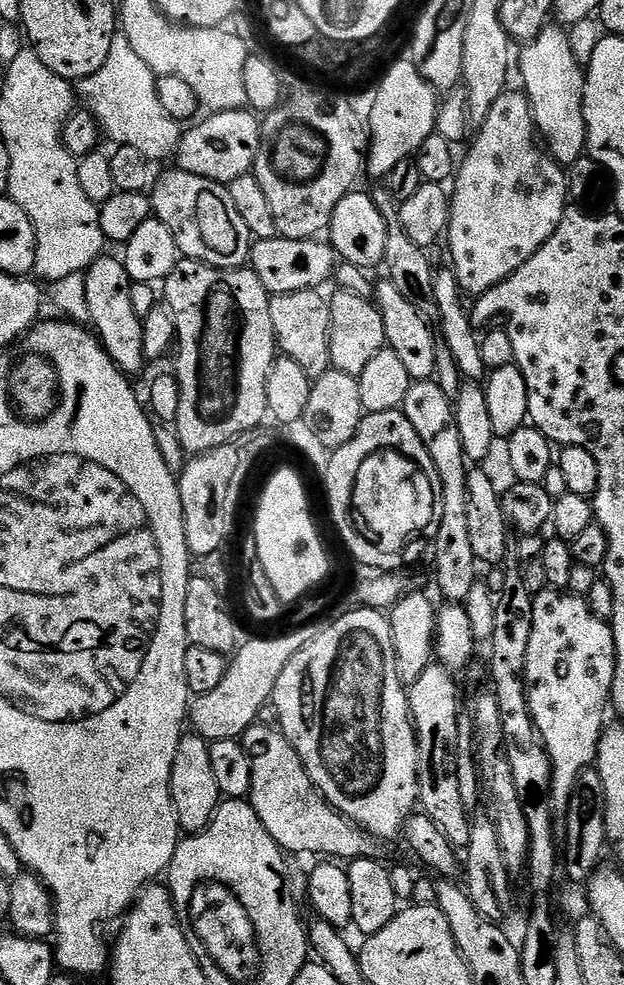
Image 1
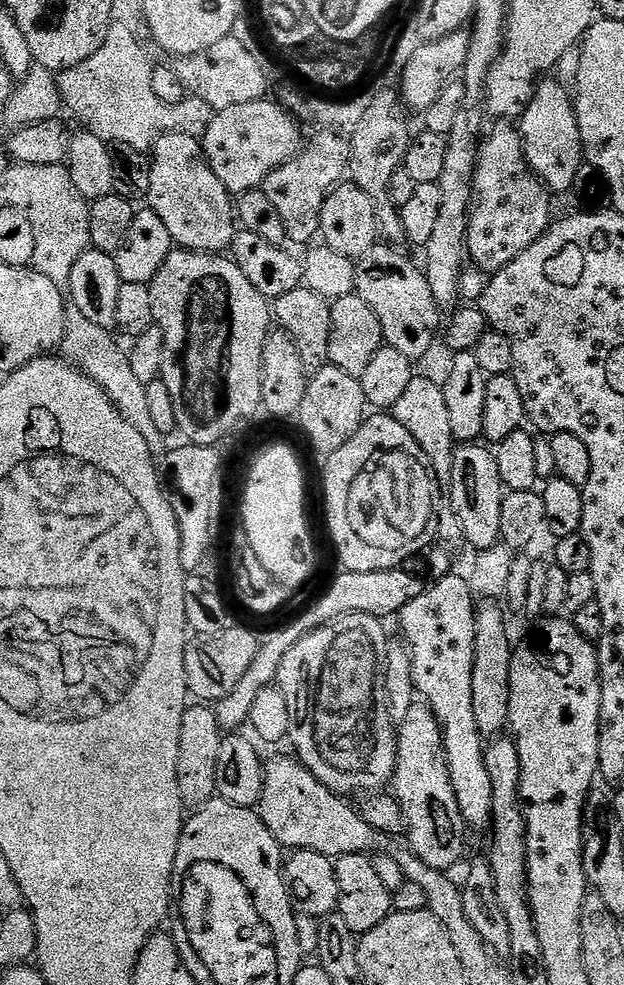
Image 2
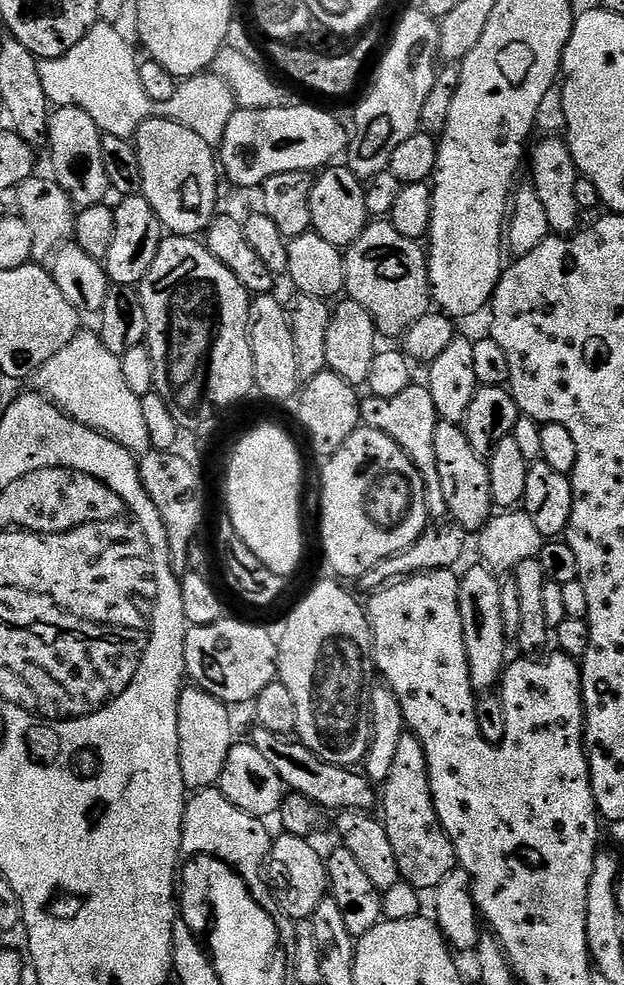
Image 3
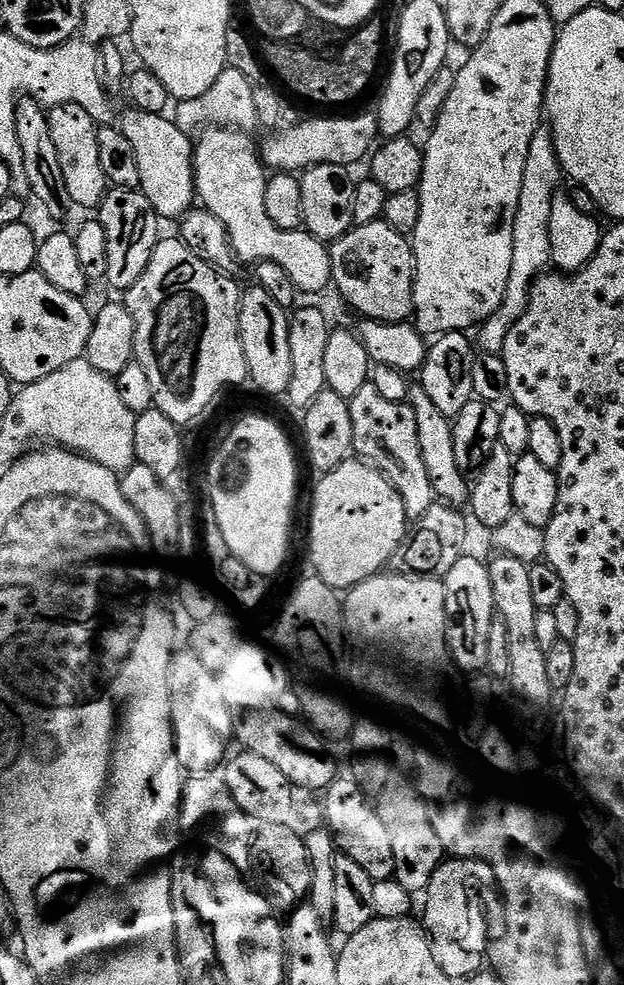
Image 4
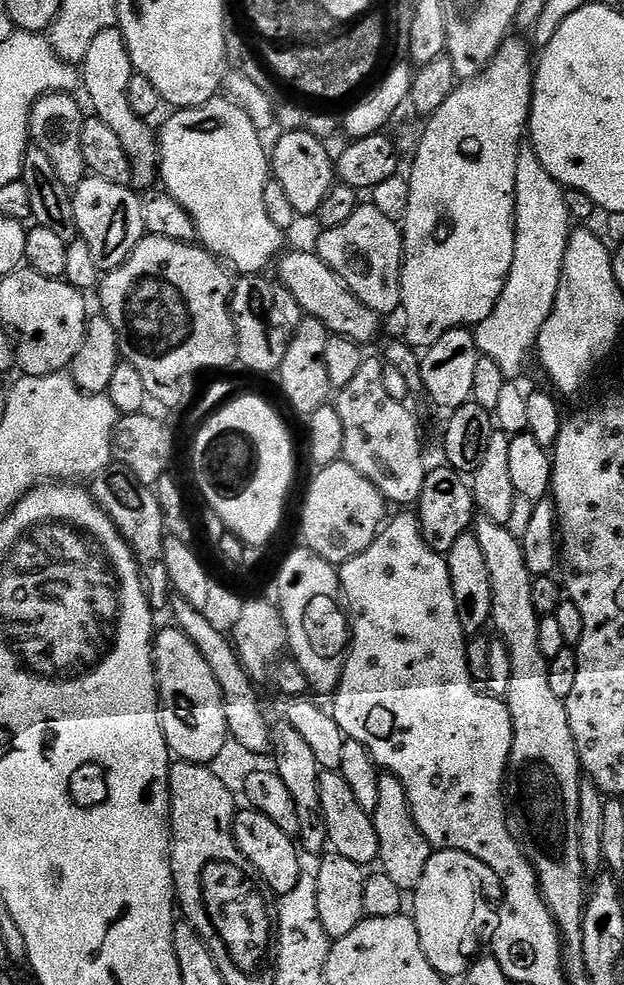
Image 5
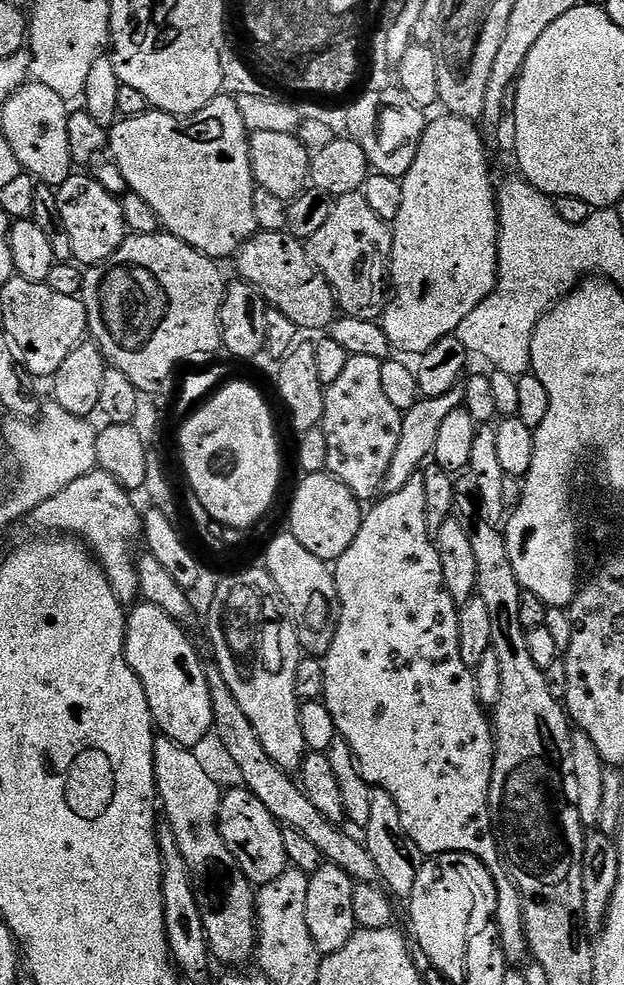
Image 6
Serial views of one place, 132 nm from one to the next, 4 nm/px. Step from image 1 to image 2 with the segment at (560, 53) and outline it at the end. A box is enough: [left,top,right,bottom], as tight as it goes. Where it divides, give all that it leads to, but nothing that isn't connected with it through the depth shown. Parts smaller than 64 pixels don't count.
[518,78,586,193]

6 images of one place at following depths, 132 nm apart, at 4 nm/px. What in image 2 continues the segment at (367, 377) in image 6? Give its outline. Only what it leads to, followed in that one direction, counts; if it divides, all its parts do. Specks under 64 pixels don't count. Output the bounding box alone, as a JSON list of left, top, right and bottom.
[390,375,464,550]

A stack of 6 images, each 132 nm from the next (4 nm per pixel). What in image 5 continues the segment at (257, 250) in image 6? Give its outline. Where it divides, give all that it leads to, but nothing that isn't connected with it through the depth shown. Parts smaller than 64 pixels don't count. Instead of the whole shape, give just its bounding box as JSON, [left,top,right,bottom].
[278,251,381,346]

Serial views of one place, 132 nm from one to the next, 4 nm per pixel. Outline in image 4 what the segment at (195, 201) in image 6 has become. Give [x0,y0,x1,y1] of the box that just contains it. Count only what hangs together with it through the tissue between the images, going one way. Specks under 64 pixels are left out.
[192,126,332,293]

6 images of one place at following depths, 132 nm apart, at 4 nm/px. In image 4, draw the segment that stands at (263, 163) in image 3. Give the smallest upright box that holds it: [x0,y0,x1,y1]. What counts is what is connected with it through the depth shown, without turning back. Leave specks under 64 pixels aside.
[262,111,380,173]

